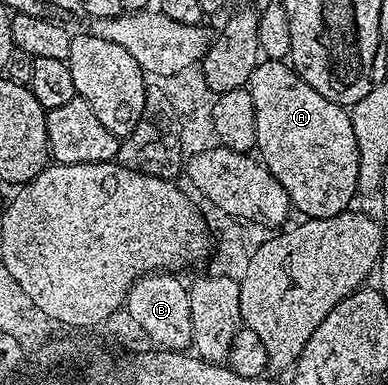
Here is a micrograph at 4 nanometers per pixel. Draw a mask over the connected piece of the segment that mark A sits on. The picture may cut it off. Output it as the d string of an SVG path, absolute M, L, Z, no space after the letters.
M261 60L256 70L250 75L246 86L250 99L254 99L254 123L256 124L256 147L255 152L258 154L259 160L270 171L270 175L274 175L274 179L278 179L278 183L282 183L282 187L288 196L289 206L293 210L296 209L308 219L330 219L334 215L345 212L349 208L348 205L352 201L352 196L357 196L358 190L358 167L360 166L360 156L358 155L358 139L354 139L354 123L352 122L352 114L347 108L338 103L334 103L330 99L326 99L326 95L318 95L318 91L314 91L314 87L310 87L310 83L306 83L306 79L302 79L292 68L291 64L284 61Z

